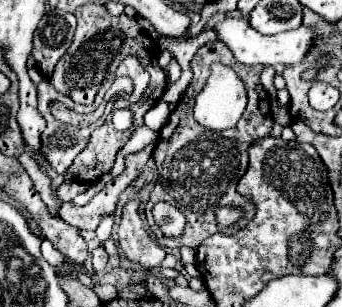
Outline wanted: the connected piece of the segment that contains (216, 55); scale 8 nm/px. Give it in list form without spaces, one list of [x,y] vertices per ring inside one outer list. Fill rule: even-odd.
[[[209,42],[197,50],[195,58],[191,60],[191,68],[193,68],[193,80],[191,80],[189,88],[185,90],[177,108],[171,112],[169,122],[159,130],[159,138],[157,138],[157,144],[153,150],[159,178],[155,182],[149,202],[145,204],[145,214],[147,214],[147,210],[153,208],[155,202],[165,200],[165,202],[177,206],[187,216],[187,228],[183,230],[183,236],[177,240],[177,244],[163,244],[163,238],[159,238],[161,246],[173,246],[173,248],[179,248],[179,246],[197,248],[205,238],[209,238],[211,234],[217,234],[219,228],[215,224],[215,214],[213,214],[215,206],[237,204],[237,206],[247,208],[247,218],[245,218],[247,222],[251,222],[251,218],[255,218],[253,216],[255,204],[249,204],[249,200],[245,196],[241,196],[235,188],[237,188],[239,178],[247,170],[247,146],[251,144],[251,140],[269,136],[271,126],[273,126],[271,98],[259,84],[259,74],[263,70],[261,66],[239,64],[223,42]],[[215,62],[221,62],[221,64],[231,66],[233,70],[239,70],[239,78],[245,82],[245,90],[249,96],[243,118],[239,120],[239,124],[235,128],[227,130],[227,136],[213,134],[193,120],[195,94],[205,86],[205,82],[211,74],[209,72],[211,64],[215,64]]]

